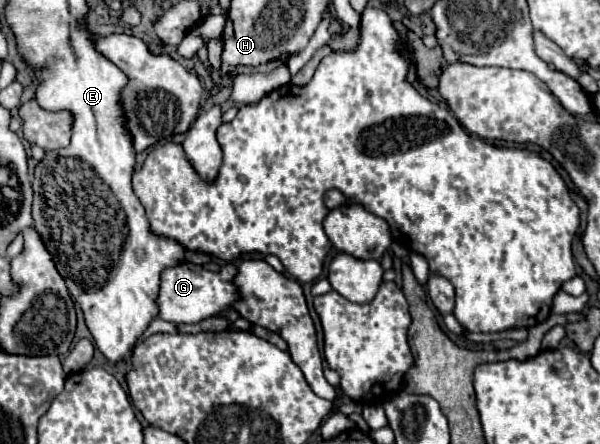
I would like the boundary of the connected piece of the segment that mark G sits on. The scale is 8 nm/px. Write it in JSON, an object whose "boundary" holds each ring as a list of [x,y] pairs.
{"boundary":[[[182,262],[178,266],[166,268],[160,276],[160,292],[158,292],[158,316],[166,322],[200,322],[208,316],[214,316],[228,308],[236,298],[236,288],[232,284],[232,278],[236,276],[236,266],[226,264],[220,272],[208,272],[202,266],[192,266],[188,262]]]}

